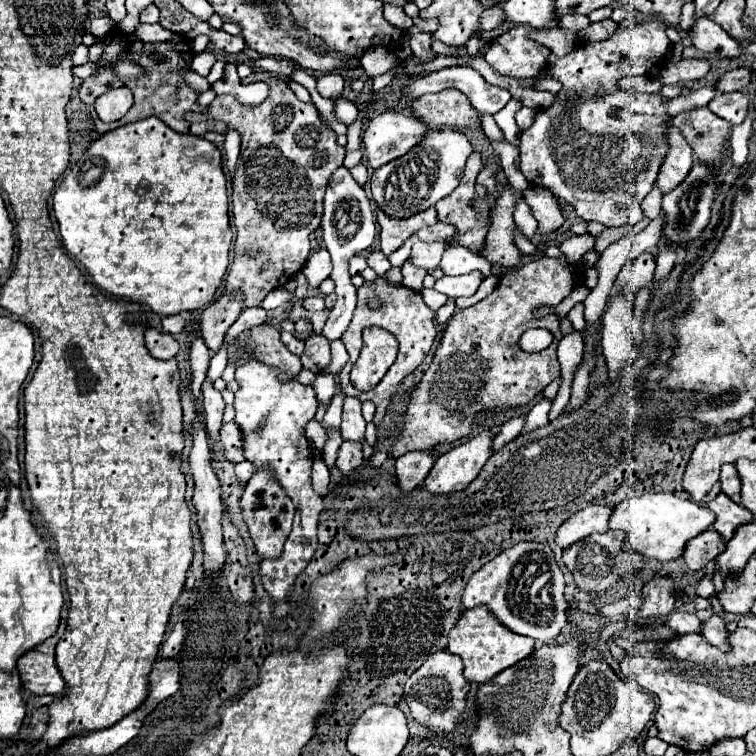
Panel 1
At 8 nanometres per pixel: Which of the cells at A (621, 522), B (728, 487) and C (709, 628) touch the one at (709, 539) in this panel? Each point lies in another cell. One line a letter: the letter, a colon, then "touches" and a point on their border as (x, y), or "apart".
A: touches (694, 538)
B: apart
C: apart

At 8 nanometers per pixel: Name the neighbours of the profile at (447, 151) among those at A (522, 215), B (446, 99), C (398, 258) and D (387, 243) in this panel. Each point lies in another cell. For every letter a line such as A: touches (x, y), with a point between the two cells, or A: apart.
A: apart
B: touches (440, 128)
C: apart
D: touches (405, 217)

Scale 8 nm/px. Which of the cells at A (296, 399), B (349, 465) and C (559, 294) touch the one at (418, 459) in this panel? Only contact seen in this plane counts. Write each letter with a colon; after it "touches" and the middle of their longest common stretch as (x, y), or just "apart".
A: apart
B: apart
C: touches (415, 450)

